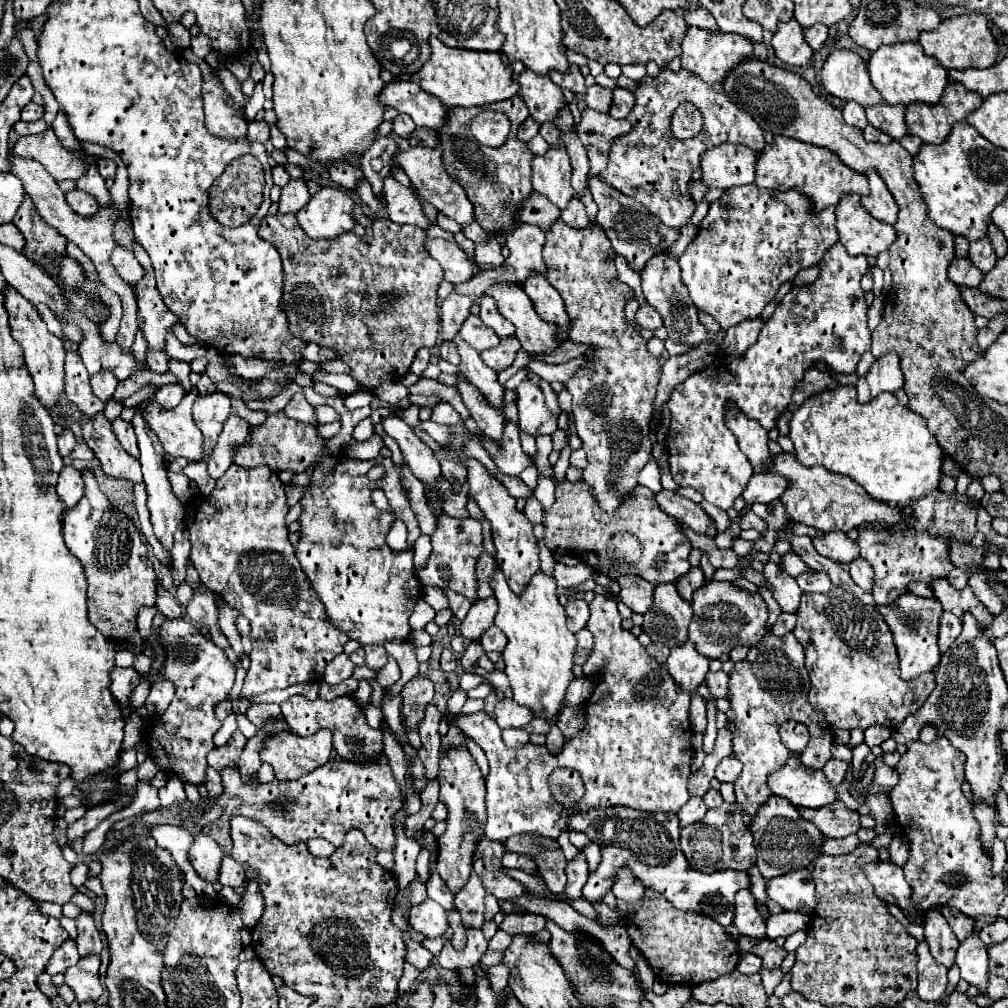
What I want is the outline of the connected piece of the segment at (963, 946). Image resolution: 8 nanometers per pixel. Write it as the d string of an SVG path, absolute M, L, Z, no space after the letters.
M970 935L966 941L960 943L956 953L956 963L960 967L962 979L966 979L970 985L978 987L982 995L986 995L988 953L986 953L986 945L982 945L978 935Z

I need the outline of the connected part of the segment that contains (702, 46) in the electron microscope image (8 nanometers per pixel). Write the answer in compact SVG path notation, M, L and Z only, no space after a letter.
M688 27L686 37L682 41L682 67L688 71L694 71L700 75L700 79L708 85L722 81L726 73L730 73L730 67L734 67L742 57L750 57L752 53L752 41L742 35L734 33L720 33L720 31L706 31L700 27Z

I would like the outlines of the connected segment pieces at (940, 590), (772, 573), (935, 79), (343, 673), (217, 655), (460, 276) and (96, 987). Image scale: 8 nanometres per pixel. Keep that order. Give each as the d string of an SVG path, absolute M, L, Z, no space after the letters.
M940 579L940 581L934 581L934 597L940 599L944 611L950 611L954 613L956 617L962 619L962 615L968 611L970 615L976 617L976 621L984 627L986 623L990 623L994 619L994 615L978 601L978 597L974 595L974 591L970 587L966 589L954 589L946 579Z
M774 561L764 563L762 575L770 583L770 587L774 591L774 599L780 605L780 609L784 613L794 613L800 605L800 595L802 595L802 591L798 589L796 579L790 577L788 573L784 573L780 569L780 565L776 565Z
M906 41L890 47L880 47L874 51L868 59L868 73L872 79L872 85L880 91L882 99L890 105L896 103L912 103L912 101L922 101L928 105L934 105L940 99L942 89L948 83L946 69L940 65L938 59L926 55L918 41Z
M340 653L340 655L338 655L334 661L330 661L330 665L326 667L326 671L324 671L324 681L326 681L326 683L332 683L332 685L342 683L344 679L348 679L348 677L352 675L352 671L354 671L354 665L352 665L350 657L348 657L346 653Z
M178 617L178 621L166 619L156 631L156 639L166 651L166 661L158 677L172 681L176 685L176 695L166 713L150 721L146 745L152 761L160 769L172 771L186 783L202 785L202 781L206 781L206 753L214 747L212 737L222 725L214 715L214 705L228 699L236 667L228 661L226 653L204 637L186 617Z
M426 239L426 251L440 263L444 269L444 279L450 283L466 283L474 277L478 263L462 251L454 241L444 239Z
M92 953L86 957L80 957L80 961L74 967L66 969L66 985L72 987L76 993L78 1001L88 1001L88 999L98 999L102 995L102 985L100 985L100 955Z

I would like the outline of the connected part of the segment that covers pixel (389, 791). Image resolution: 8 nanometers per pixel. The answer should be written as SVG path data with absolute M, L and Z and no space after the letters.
M380 753L366 763L354 763L348 759L330 759L326 765L306 773L296 781L270 781L260 783L258 777L250 777L248 783L242 781L238 767L224 767L220 771L224 791L220 797L206 795L200 799L202 809L224 809L222 821L232 817L246 817L262 823L276 835L282 843L294 845L308 841L312 837L322 837L332 845L342 845L346 831L360 829L370 845L376 849L394 849L394 815L402 807L402 791L394 779L388 757Z

